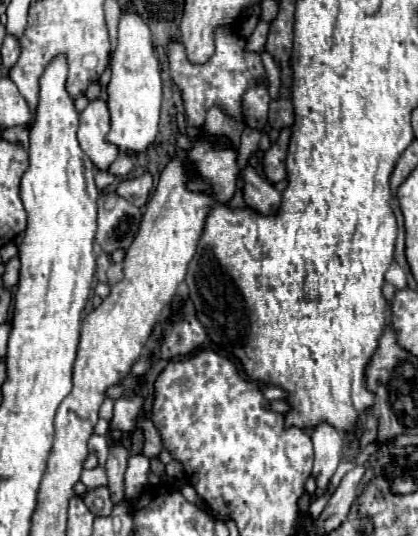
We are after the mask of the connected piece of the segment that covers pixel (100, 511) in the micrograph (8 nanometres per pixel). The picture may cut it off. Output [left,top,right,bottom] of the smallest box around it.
[83,487,113,515]

